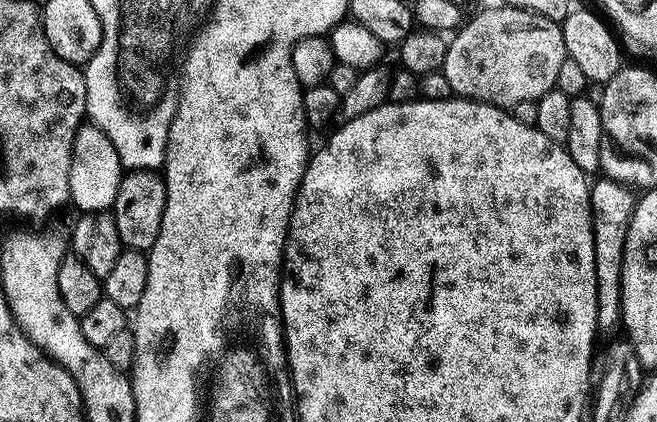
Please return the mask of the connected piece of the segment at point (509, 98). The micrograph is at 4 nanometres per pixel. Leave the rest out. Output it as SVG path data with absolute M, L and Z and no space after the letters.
M505 6L505 8L488 8L485 12L480 12L472 21L464 27L461 27L459 31L451 37L448 45L448 53L444 59L444 67L442 73L444 74L447 82L450 82L450 90L457 97L465 100L477 100L483 104L493 104L495 108L503 108L505 110L516 110L519 104L531 105L533 102L540 100L542 94L546 90L546 83L544 84L544 27L546 27L546 21L543 16L538 16L524 11L520 8L514 8L511 6Z

